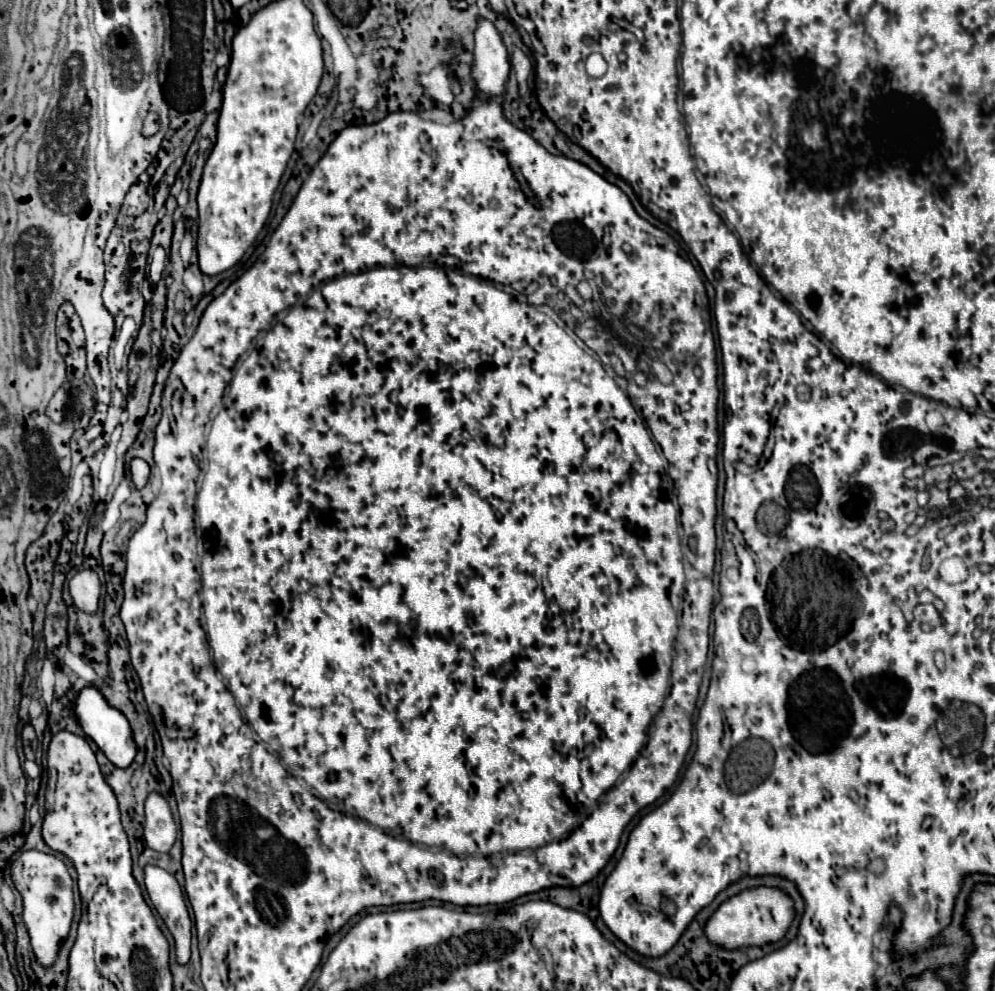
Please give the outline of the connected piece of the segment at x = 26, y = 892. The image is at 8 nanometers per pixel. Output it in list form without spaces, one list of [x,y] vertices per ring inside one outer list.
[[[25,851],[11,865],[11,875],[23,897],[23,921],[27,925],[33,951],[41,965],[51,965],[73,921],[73,879],[61,859],[41,851]]]

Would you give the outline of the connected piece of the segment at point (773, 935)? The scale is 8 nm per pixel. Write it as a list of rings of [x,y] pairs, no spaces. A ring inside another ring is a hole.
[[[753,887],[743,889],[741,893],[723,901],[713,915],[707,919],[705,935],[709,941],[723,949],[741,949],[741,947],[763,947],[769,943],[777,943],[785,937],[795,917],[793,899],[779,887]]]

